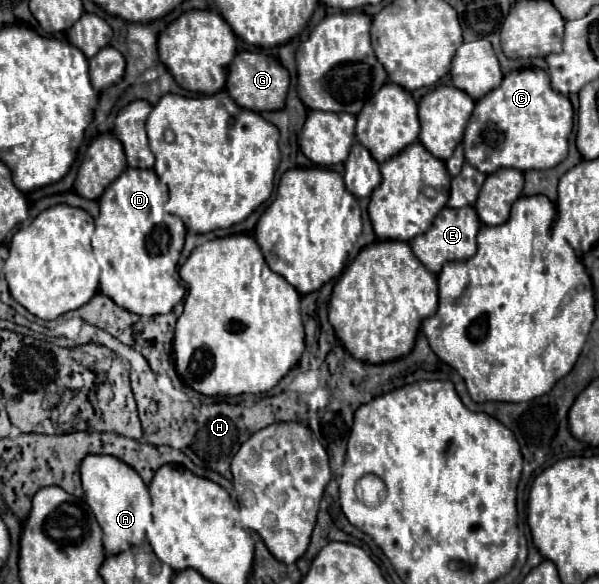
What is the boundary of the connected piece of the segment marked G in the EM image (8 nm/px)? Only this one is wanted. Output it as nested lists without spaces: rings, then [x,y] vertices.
[[[243,51],[229,65],[227,91],[235,99],[235,103],[241,105],[243,109],[249,109],[249,111],[255,111],[255,113],[283,109],[287,87],[289,87],[287,69],[275,57],[271,57],[267,53]]]

